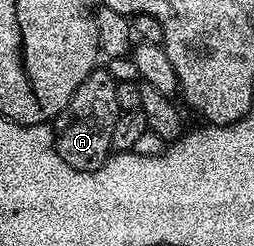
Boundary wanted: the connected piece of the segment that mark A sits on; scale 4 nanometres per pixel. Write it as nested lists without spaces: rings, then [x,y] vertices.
[[[95,67],[94,71],[76,86],[76,94],[72,94],[72,102],[64,106],[64,110],[53,120],[54,145],[72,166],[81,172],[96,170],[112,155],[112,130],[116,127],[118,103],[116,102],[116,86],[118,81],[105,67]]]

